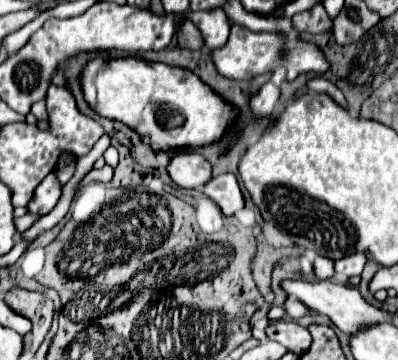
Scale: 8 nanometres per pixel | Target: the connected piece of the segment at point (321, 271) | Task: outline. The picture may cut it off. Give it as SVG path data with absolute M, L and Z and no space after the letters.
M317 258L315 260L315 274L319 274L319 280L333 278L333 262L327 258Z

